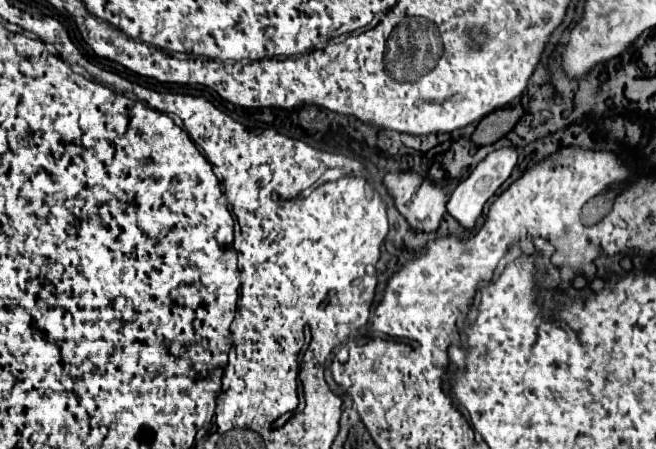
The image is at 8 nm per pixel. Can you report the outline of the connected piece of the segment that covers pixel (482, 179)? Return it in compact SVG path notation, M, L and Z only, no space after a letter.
M501 148L501 150L495 150L491 152L485 160L481 160L477 164L477 168L469 174L467 180L463 180L455 190L453 194L449 196L447 200L447 214L451 218L455 218L465 230L473 230L475 228L475 222L477 218L481 216L481 210L485 206L485 202L497 192L497 188L509 178L513 166L517 164L517 150L515 148Z

